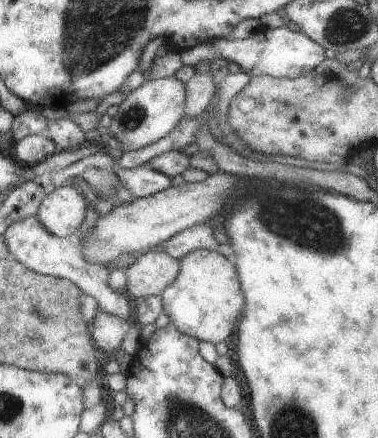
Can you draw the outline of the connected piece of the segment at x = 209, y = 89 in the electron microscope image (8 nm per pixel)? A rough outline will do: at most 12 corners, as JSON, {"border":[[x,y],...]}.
{"border":[[210,72],[184,82],[184,118],[196,118],[215,97]]}

